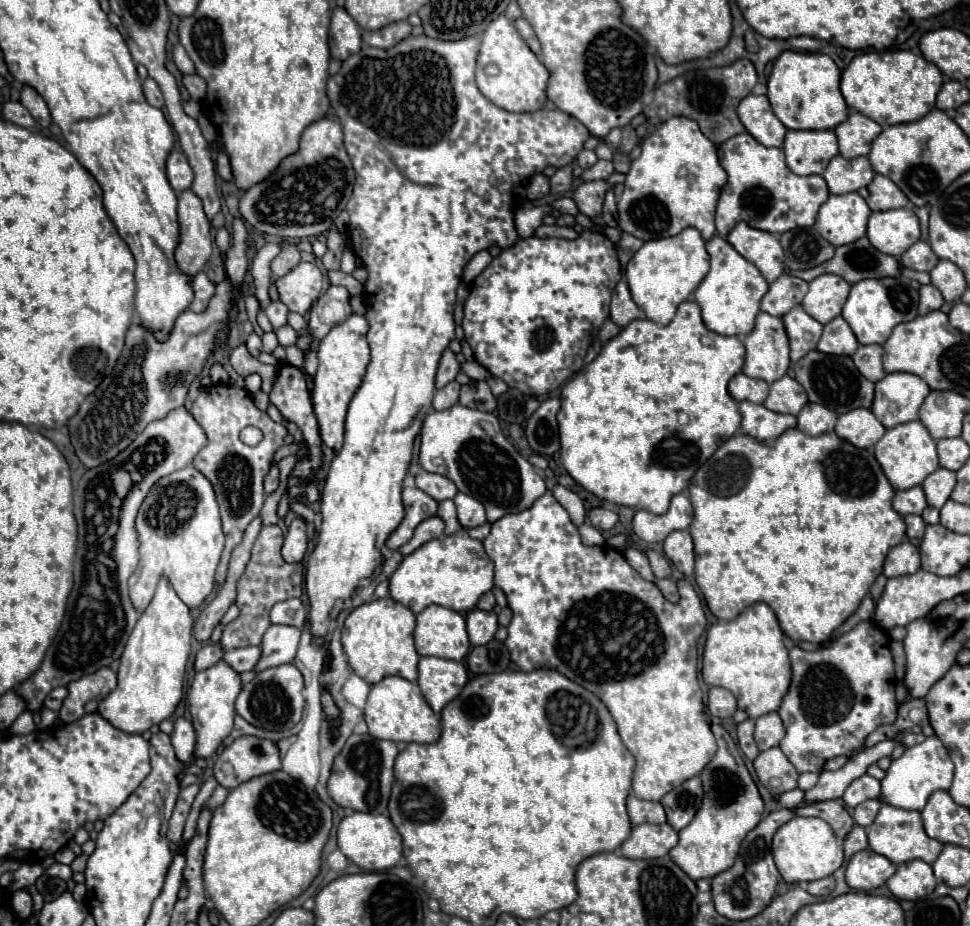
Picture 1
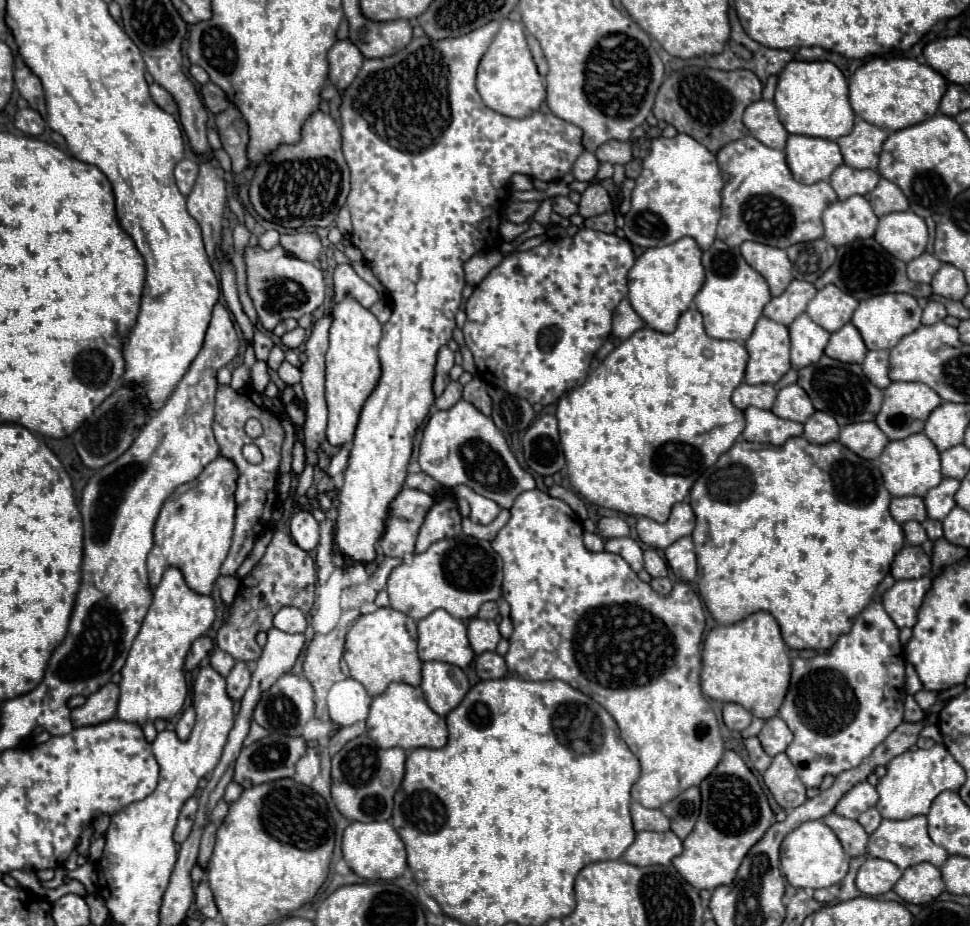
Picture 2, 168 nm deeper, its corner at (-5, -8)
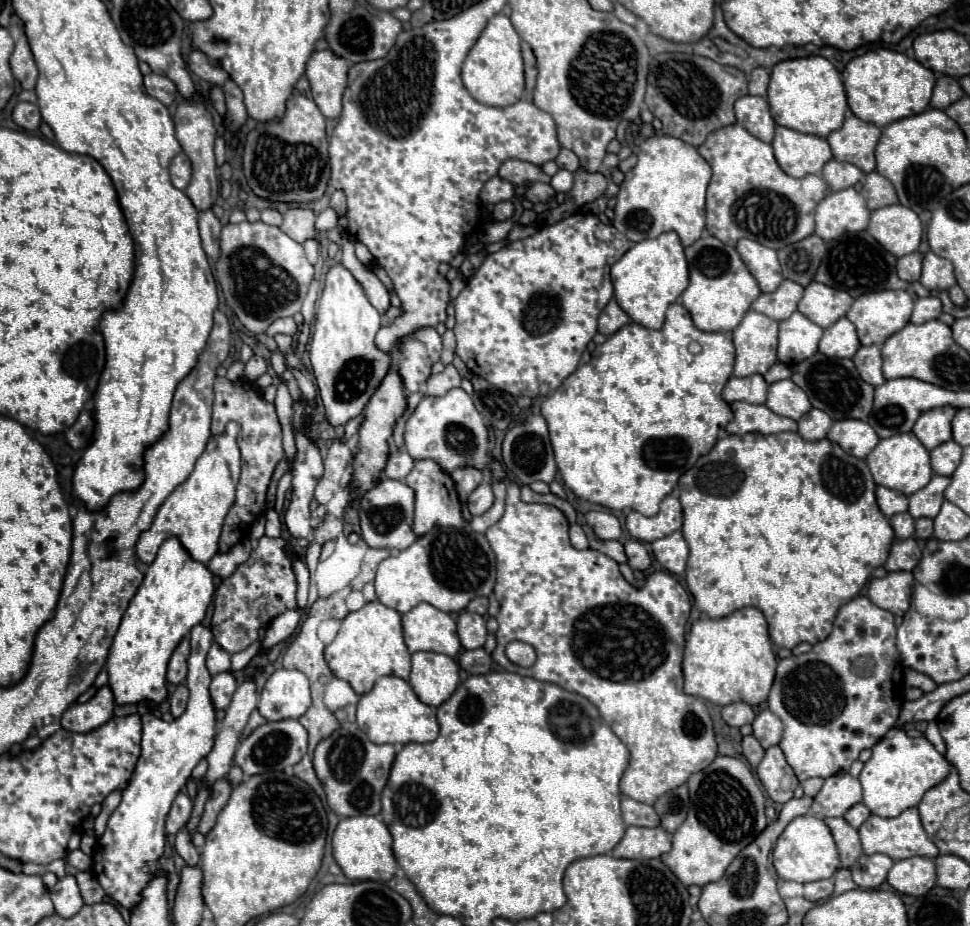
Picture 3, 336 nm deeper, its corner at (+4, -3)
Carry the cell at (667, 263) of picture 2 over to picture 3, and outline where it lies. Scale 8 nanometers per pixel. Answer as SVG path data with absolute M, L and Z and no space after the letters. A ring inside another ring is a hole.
M675 231L635 243L613 267L611 279L615 285L615 299L619 307L639 325L647 329L661 329L665 323L665 311L679 299L689 283L689 267L683 253L683 245Z

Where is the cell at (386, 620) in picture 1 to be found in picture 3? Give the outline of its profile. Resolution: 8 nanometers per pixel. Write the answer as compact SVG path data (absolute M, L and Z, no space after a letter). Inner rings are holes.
M379 601L367 603L363 609L349 613L341 621L341 629L335 641L325 647L325 659L331 671L339 679L345 679L357 695L369 693L373 689L373 683L383 675L393 673L407 681L411 671L411 655L403 641L401 615Z

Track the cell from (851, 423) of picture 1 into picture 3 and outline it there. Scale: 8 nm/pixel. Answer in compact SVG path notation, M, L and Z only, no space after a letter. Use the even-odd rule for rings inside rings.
M859 419L835 421L827 439L837 443L843 451L859 459L865 459L869 451L879 443L879 437L873 431L873 427L869 427L869 423L859 421Z

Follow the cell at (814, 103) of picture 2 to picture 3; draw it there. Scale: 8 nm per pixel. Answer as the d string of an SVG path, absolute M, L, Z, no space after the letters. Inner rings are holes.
M819 55L777 63L771 73L767 101L777 125L817 137L827 137L829 133L837 131L843 125L847 111L841 75L827 59Z

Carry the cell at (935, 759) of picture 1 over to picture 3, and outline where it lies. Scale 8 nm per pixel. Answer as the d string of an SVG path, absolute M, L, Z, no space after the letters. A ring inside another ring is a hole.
M891 729L877 745L865 763L859 781L863 785L863 803L879 817L897 817L909 807L917 807L927 789L939 785L951 771L947 759L935 751L925 737L907 737L901 729Z

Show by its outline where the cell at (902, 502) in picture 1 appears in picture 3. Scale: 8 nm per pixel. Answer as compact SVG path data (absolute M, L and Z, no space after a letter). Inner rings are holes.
M877 487L877 505L883 511L883 515L889 519L895 513L903 513L909 507L909 499L905 495L901 495L899 491L887 489L887 487Z

